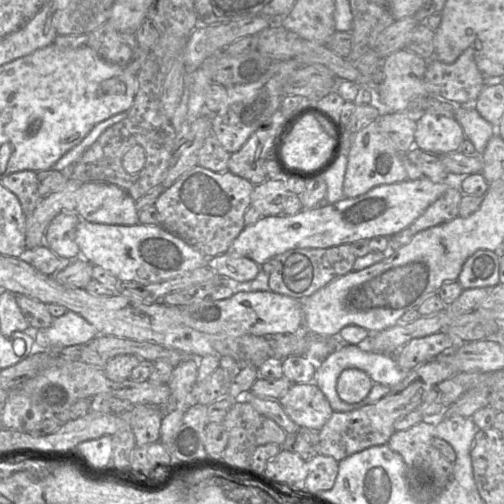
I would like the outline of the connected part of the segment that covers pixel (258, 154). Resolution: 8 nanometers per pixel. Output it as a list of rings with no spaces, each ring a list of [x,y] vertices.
[[[280,110],[276,111],[268,124],[256,130],[238,152],[231,154],[228,171],[255,186],[265,182],[263,163],[285,118]]]

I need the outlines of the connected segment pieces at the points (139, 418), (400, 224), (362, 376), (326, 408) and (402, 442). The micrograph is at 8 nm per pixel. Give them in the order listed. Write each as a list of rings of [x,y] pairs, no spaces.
[[[136,406],[133,410],[132,431],[137,446],[145,446],[160,440],[162,408]]]
[[[427,177],[405,180],[394,184],[384,184],[372,188],[355,198],[343,198],[323,207],[303,209],[295,215],[261,217],[254,225],[245,226],[234,239],[227,253],[232,256],[246,257],[258,265],[288,250],[296,248],[329,248],[342,244],[353,244],[359,240],[370,240],[378,236],[390,237],[410,226],[424,211],[441,197],[451,186],[450,181],[432,181]]]
[[[356,368],[342,371],[337,380],[336,390],[342,401],[357,404],[370,393],[374,382],[367,373]]]
[[[313,381],[292,383],[279,402],[295,424],[317,432],[333,413],[327,398]]]
[[[424,418],[419,424],[404,431],[395,431],[390,437],[388,447],[401,455],[407,467],[407,482],[412,496],[420,503],[429,503],[435,499],[447,486],[453,473],[453,463],[449,462],[441,452],[432,445],[435,438],[435,420],[441,418]]]

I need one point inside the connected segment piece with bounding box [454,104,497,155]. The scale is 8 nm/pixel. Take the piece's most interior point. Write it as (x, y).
(478, 130)

